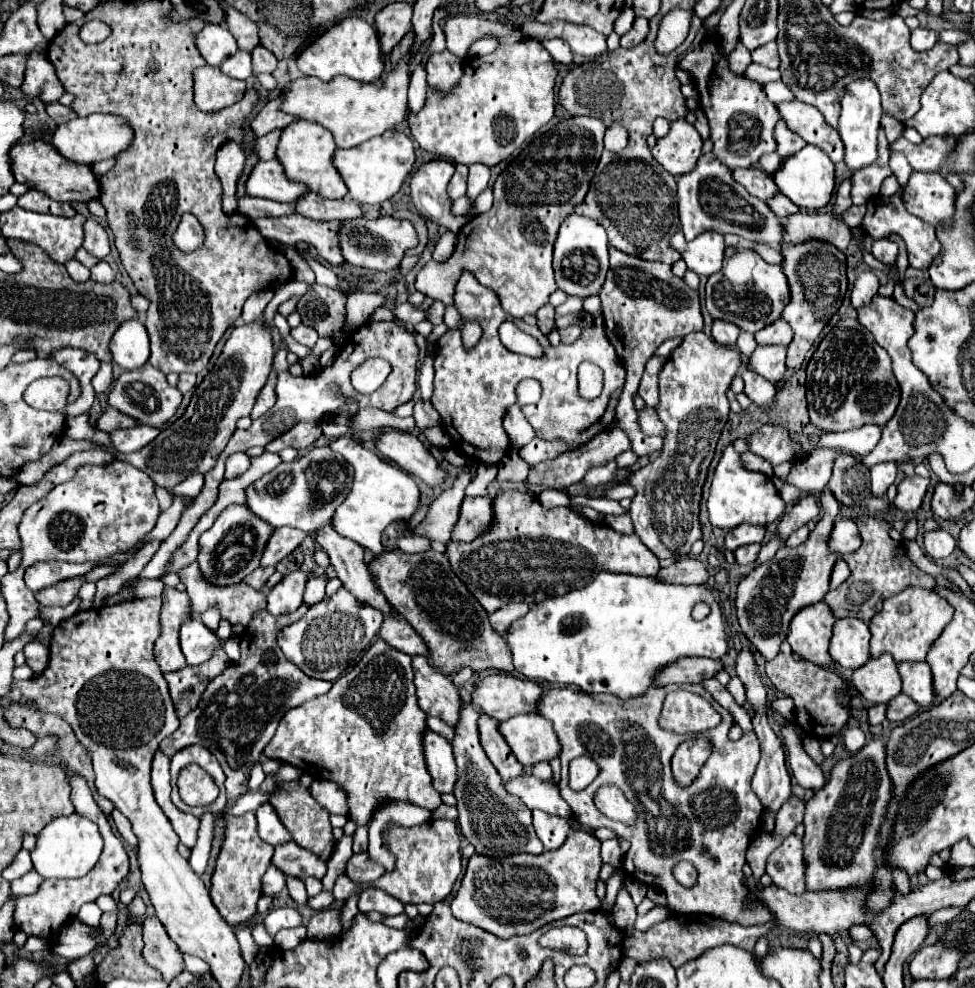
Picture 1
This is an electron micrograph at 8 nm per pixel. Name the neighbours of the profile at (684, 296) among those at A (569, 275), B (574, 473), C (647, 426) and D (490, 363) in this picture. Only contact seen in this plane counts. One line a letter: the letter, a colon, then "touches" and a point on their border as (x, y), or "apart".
A: touches (606, 273)
B: touches (624, 432)
C: touches (643, 432)
D: touches (622, 364)

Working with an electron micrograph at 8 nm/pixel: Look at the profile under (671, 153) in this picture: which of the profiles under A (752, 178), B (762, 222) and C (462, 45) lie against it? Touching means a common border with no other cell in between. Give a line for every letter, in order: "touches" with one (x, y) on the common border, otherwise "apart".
A: apart
B: touches (689, 170)
C: apart

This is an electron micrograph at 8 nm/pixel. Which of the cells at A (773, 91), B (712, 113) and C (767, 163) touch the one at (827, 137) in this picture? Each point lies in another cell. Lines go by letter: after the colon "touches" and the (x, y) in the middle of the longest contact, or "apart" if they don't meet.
A: touches (786, 101)
B: touches (777, 110)
C: apart

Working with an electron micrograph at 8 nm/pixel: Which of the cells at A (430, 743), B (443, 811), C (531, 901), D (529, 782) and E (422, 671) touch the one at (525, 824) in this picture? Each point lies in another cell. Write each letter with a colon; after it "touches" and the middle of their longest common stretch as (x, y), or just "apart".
A: touches (455, 765)
B: touches (458, 813)
C: touches (508, 855)
D: touches (517, 796)
E: touches (458, 717)

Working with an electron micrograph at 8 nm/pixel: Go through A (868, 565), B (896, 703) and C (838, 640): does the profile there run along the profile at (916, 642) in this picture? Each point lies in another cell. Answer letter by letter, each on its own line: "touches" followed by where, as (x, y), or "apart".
A: touches (896, 594)
B: apart
C: touches (870, 638)

